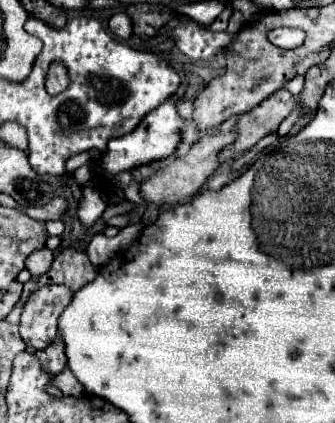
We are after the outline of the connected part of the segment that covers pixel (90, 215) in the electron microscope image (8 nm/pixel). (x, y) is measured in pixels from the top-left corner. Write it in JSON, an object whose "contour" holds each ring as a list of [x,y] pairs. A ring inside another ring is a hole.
{"contour":[[[84,187],[84,199],[78,209],[78,217],[82,225],[92,225],[96,219],[100,219],[102,211],[106,209],[106,203],[100,199],[96,187]]]}

